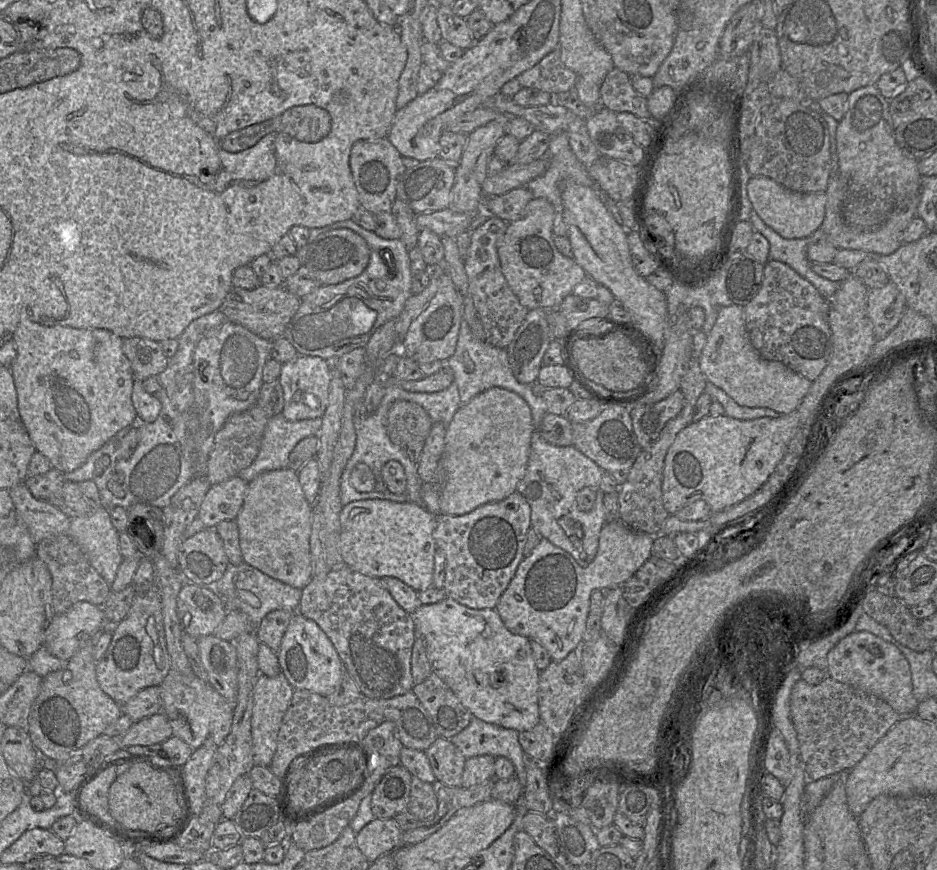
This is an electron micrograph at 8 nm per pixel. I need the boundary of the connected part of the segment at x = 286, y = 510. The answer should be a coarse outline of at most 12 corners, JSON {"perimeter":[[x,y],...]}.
{"perimeter":[[297,472],[249,482],[235,519],[243,562],[303,589],[312,507]]}

